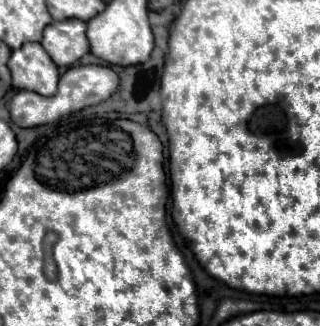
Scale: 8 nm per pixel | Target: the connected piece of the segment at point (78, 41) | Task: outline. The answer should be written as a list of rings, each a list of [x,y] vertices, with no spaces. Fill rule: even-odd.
[[[79,19],[55,21],[45,29],[49,31],[43,31],[41,45],[51,55],[51,59],[55,59],[57,65],[69,67],[77,63],[85,53],[89,53],[85,21],[79,21]]]

